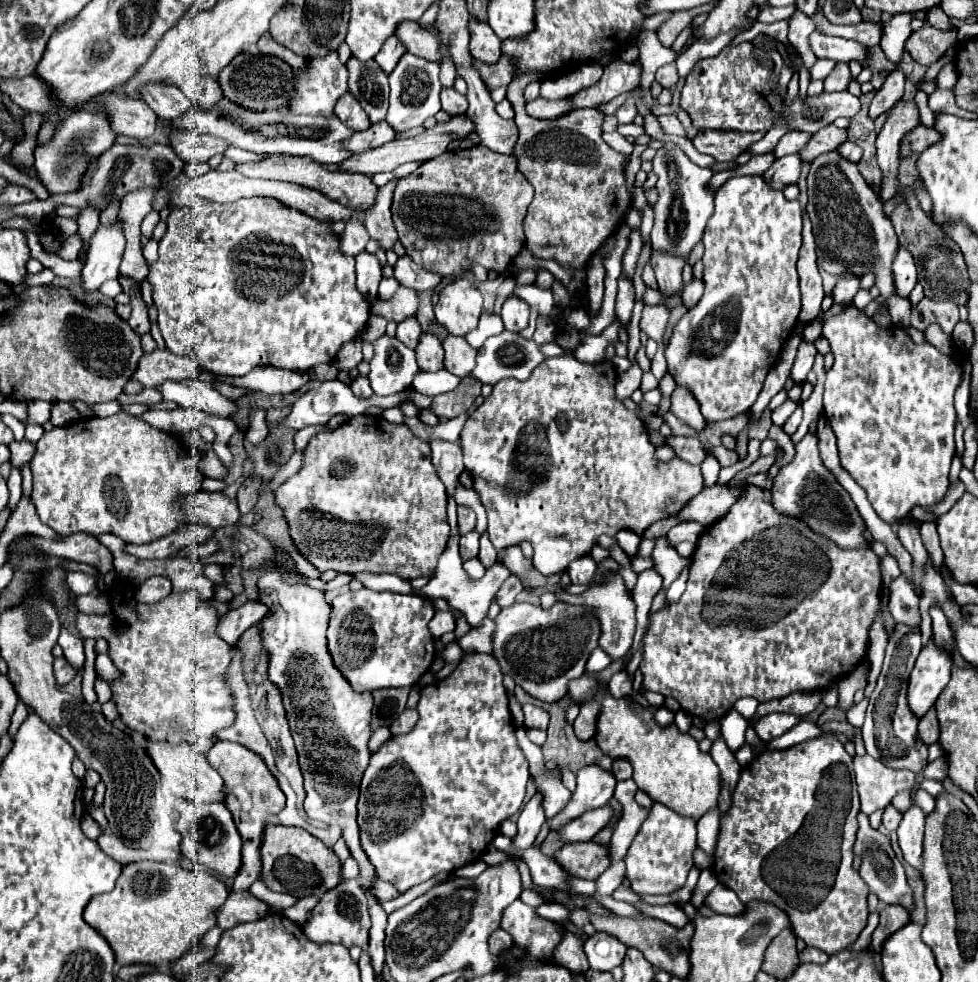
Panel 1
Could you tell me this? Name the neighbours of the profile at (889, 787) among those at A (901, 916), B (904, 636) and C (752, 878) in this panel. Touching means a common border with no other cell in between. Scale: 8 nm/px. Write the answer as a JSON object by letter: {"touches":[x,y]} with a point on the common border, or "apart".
{"A":"apart","B":{"touches":[894,767]},"C":{"touches":[856,785]}}

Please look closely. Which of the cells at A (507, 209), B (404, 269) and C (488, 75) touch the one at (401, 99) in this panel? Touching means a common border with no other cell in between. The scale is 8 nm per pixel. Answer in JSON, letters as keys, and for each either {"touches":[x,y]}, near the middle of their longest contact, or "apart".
{"A":"apart","B":"apart","C":"apart"}

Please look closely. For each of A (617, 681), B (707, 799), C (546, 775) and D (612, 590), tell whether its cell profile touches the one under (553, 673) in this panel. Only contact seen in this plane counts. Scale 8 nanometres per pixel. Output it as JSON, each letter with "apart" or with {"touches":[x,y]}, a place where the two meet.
{"A":"apart","B":{"touches":[573,680]},"C":"apart","D":{"touches":[594,616]}}

